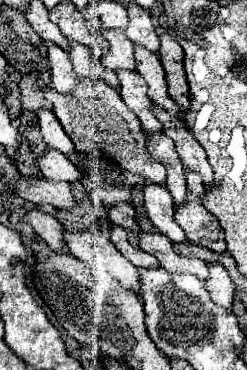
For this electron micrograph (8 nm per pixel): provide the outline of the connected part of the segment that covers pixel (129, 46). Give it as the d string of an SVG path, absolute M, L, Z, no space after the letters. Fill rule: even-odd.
M103 30L103 36L109 40L111 50L103 54L105 68L117 72L117 70L135 70L135 50L133 42L119 30Z

